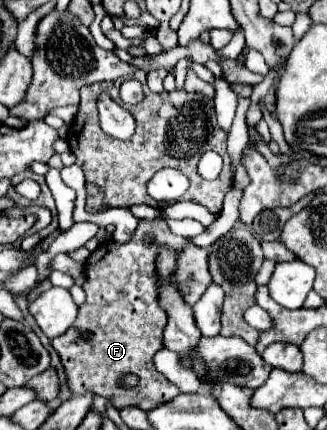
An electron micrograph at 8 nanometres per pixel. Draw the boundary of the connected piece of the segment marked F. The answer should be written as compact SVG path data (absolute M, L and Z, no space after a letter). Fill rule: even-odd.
M160 219L139 220L130 243L104 243L104 253L99 253L98 246L86 261L86 281L82 285L86 301L80 305L72 327L52 341L52 347L62 359L68 389L74 395L94 391L96 395L110 399L116 409L132 405L150 411L180 393L174 383L154 371L152 363L154 353L162 349L162 333L168 319L158 303L160 275L156 257L162 245L176 249L176 269L170 275L170 281L178 285L188 305L194 305L206 291L206 285L212 283L206 249L190 243L190 239L174 235ZM148 237L152 237L152 245L146 245ZM128 373L138 377L138 385L132 389L120 387L120 379Z

